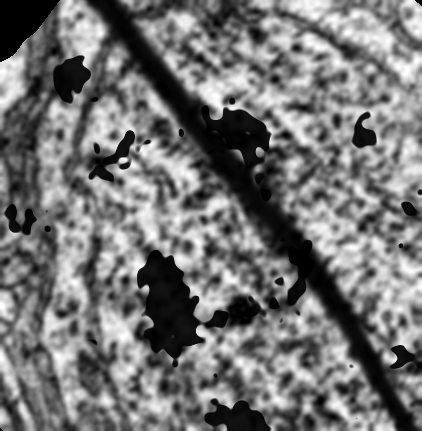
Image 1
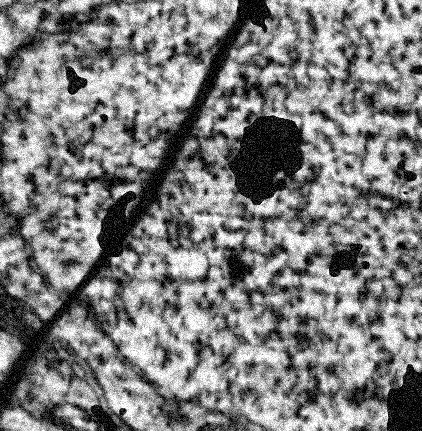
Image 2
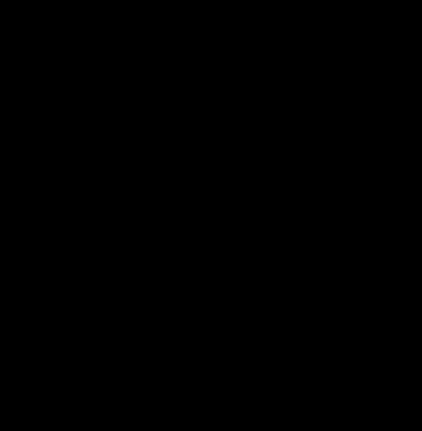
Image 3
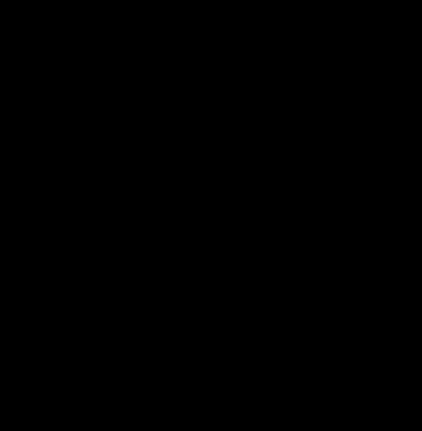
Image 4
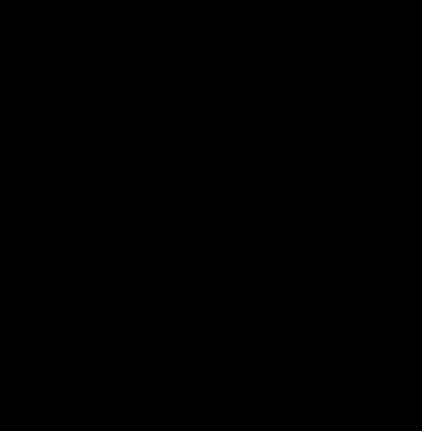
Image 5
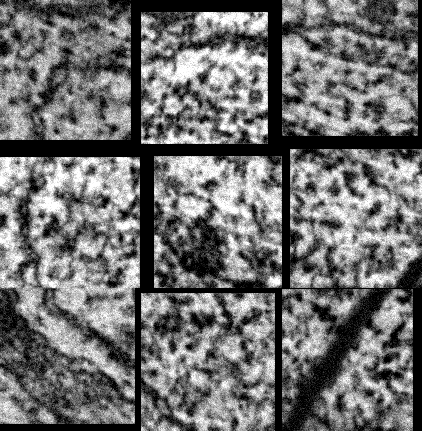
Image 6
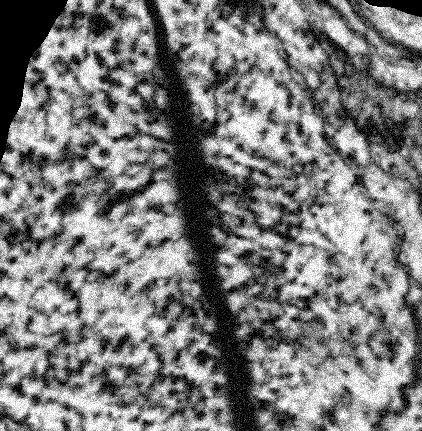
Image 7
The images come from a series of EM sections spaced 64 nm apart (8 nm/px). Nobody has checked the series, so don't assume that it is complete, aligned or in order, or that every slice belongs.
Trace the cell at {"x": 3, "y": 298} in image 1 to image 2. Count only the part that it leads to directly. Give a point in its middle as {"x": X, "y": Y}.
{"x": 76, "y": 418}

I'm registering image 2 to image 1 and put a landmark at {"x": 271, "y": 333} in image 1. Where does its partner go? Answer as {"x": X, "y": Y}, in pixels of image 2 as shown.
{"x": 281, "y": 263}

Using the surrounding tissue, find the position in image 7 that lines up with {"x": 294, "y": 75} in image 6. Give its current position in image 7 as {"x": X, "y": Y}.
{"x": 163, "y": 385}

